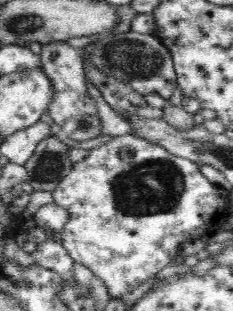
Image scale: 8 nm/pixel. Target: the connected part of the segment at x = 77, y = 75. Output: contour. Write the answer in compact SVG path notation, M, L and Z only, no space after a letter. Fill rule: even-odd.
M66 41L49 42L43 45L40 55L42 69L53 84L53 98L49 104L49 116L55 124L61 126L61 134L77 142L101 136L103 124L98 116L97 102L87 93L84 59L81 55Z

